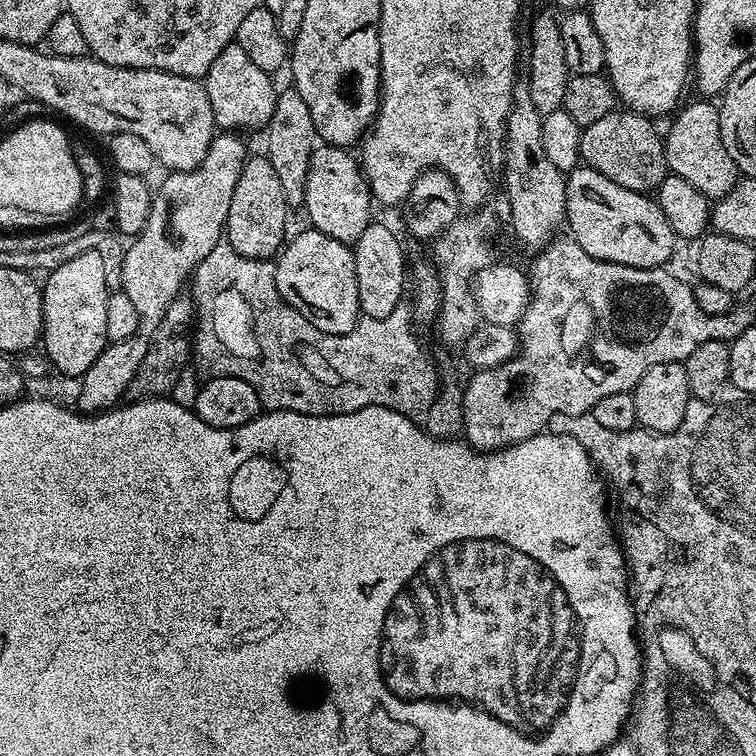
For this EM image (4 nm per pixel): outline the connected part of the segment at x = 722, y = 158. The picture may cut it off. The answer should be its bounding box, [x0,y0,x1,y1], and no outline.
[664,98,738,202]

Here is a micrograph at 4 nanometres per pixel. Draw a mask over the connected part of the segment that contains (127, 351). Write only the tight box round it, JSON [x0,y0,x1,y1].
[75,130,250,414]

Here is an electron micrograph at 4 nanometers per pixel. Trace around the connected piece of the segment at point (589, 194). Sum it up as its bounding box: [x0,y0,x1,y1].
[566,166,678,268]

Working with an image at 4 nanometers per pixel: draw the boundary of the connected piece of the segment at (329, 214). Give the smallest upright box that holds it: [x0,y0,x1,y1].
[302,143,374,246]

